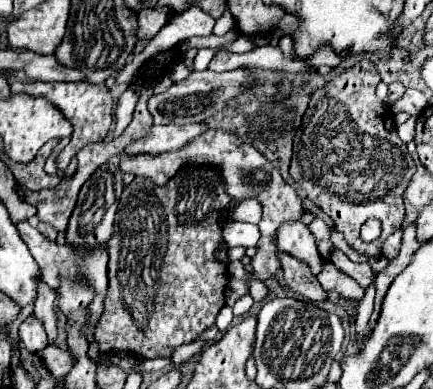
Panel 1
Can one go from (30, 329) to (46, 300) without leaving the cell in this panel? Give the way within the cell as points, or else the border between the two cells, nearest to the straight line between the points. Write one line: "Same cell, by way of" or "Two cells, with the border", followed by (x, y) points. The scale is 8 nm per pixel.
Two cells, with the border (33, 315), (36, 319), (39, 319), (43, 323), (45, 332), (48, 336), (48, 341), (50, 343)

